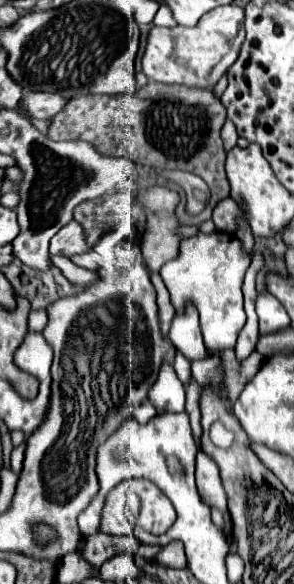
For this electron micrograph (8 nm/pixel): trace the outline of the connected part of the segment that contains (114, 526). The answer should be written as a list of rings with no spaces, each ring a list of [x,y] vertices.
[[[120,483],[118,487],[114,487],[108,497],[106,497],[106,505],[102,511],[102,525],[100,525],[100,533],[106,535],[134,535],[134,523],[130,523],[128,519],[128,507],[126,507],[126,497],[130,493],[128,483]]]

